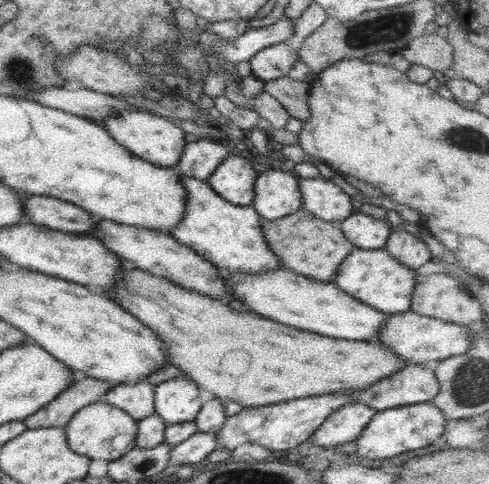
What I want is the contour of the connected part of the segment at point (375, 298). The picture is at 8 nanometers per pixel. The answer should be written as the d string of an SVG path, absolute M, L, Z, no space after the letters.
M355 249L337 268L332 283L358 301L386 314L406 312L412 304L417 271L406 267L383 249Z

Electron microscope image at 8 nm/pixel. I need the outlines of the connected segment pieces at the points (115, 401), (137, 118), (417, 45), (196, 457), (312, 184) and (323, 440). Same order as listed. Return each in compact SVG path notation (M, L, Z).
M146 381L134 385L112 385L106 395L100 398L100 403L112 404L124 410L134 420L140 421L155 413L154 388L155 385Z
M122 110L106 117L104 128L110 136L138 158L150 161L160 167L176 167L184 151L185 133L171 120L147 111L129 112Z
M434 31L410 40L400 53L411 63L430 68L436 75L453 66L453 48Z
M196 431L190 438L174 446L169 451L170 464L193 465L206 459L217 450L217 434Z
M323 176L313 179L299 178L302 206L319 219L338 224L354 211L351 197L334 181Z
M348 403L332 412L310 437L318 446L326 448L350 443L358 438L376 413L376 409L364 403Z

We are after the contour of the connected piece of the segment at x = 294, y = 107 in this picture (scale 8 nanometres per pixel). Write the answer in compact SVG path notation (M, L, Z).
M289 75L265 81L264 90L294 117L303 121L310 117L308 94L311 87L305 80L294 80Z

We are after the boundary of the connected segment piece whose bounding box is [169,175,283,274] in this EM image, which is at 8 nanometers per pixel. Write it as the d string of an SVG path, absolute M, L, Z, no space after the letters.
M183 175L180 179L182 187L186 187L186 214L178 226L170 228L174 239L229 273L268 272L283 268L262 234L261 216L251 205L242 206L224 200L207 181Z

